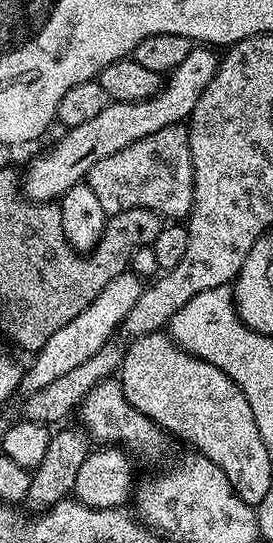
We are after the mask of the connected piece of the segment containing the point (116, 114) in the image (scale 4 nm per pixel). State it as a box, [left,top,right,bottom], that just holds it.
[21,47,220,201]

